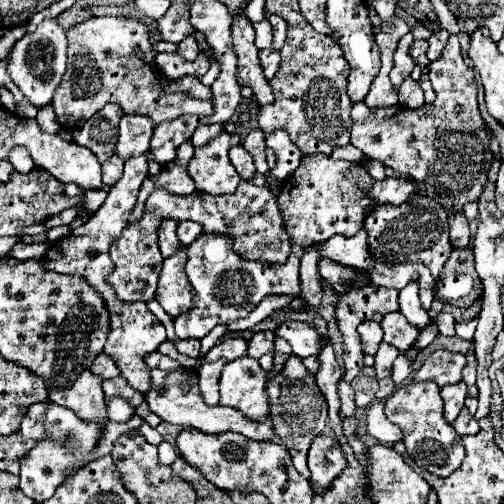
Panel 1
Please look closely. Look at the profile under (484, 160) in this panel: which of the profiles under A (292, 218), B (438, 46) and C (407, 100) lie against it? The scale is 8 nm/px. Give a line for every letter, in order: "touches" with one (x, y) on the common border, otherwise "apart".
A: touches (411, 180)
B: touches (444, 50)
C: touches (411, 107)

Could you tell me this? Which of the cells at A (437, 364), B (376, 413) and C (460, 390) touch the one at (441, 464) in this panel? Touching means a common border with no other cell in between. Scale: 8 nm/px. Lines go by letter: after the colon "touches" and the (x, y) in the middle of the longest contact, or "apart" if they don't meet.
A: touches (427, 379)
B: touches (392, 422)
C: touches (442, 407)

